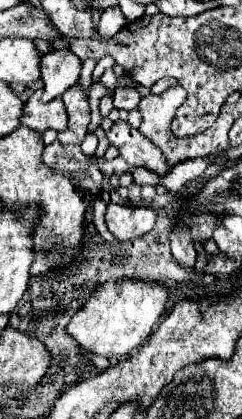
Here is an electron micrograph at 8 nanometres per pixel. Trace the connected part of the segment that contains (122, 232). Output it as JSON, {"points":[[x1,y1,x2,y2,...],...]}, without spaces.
{"points":[[109,203,105,223,117,241,129,241,149,233,155,225,155,217,155,211,149,207,125,207]]}

